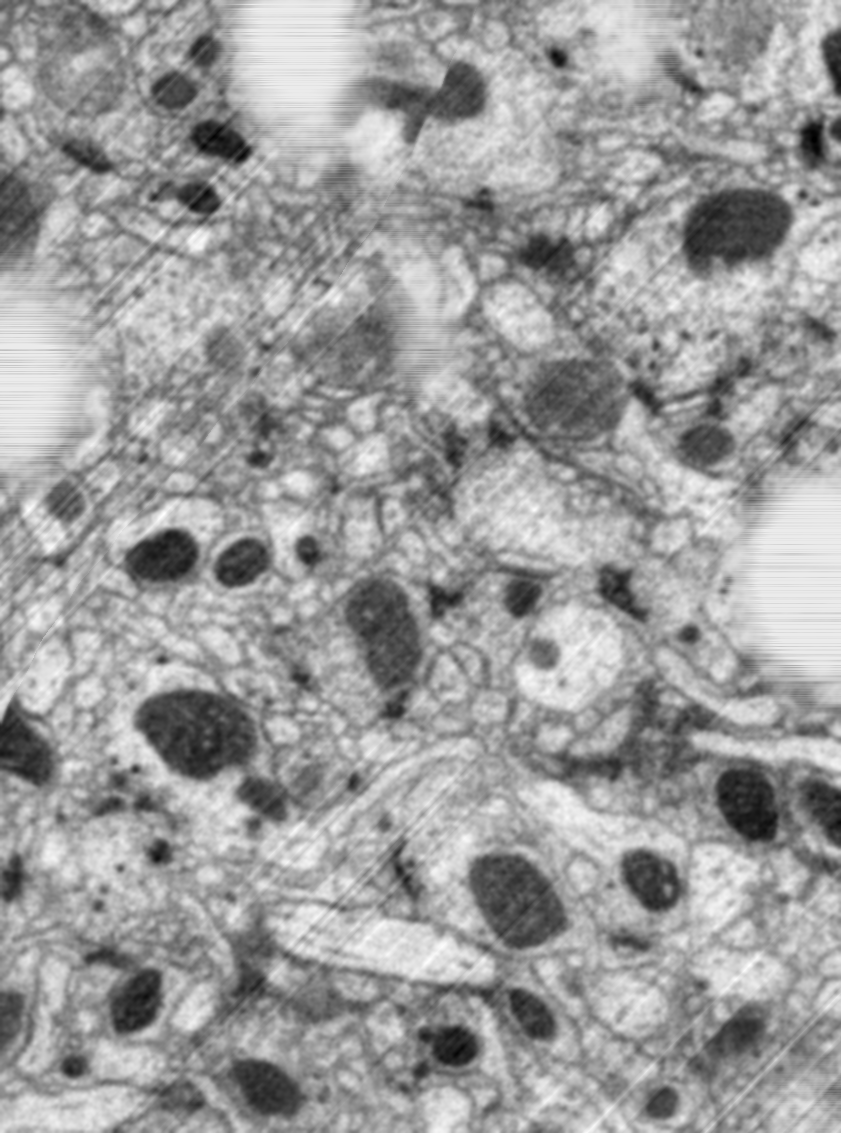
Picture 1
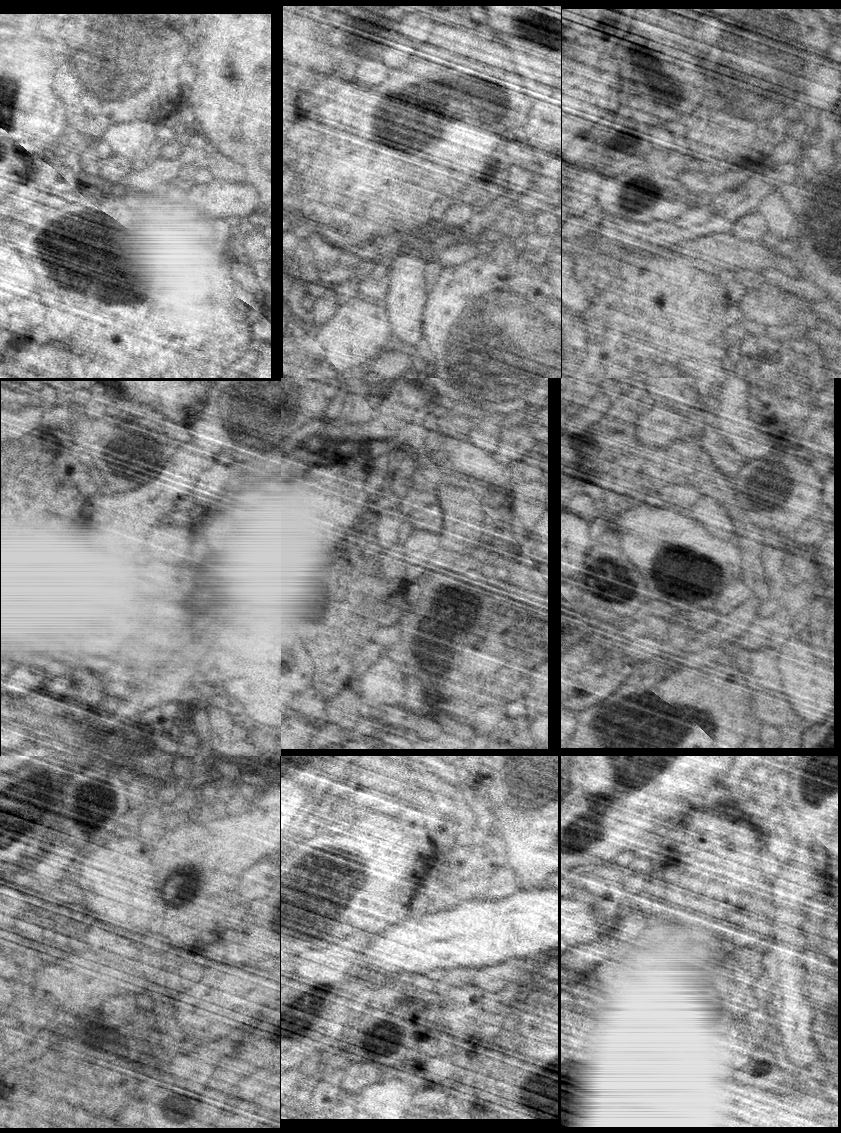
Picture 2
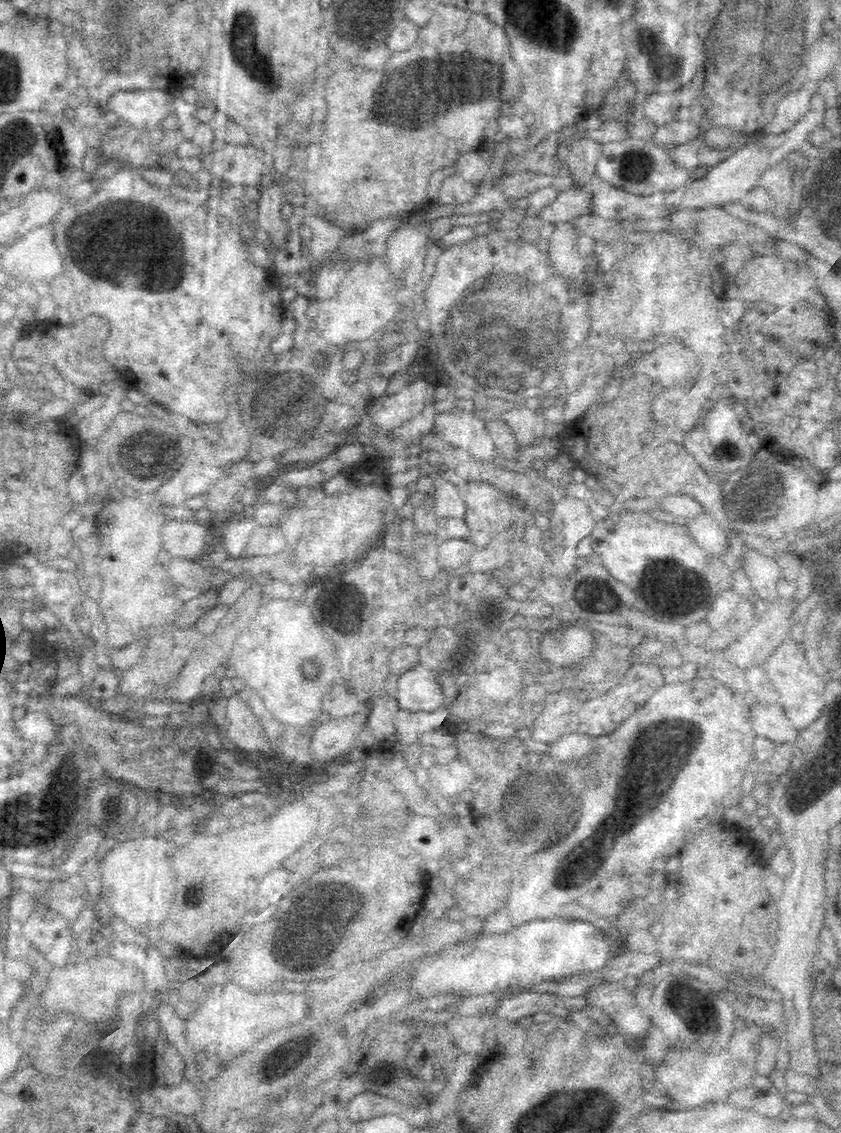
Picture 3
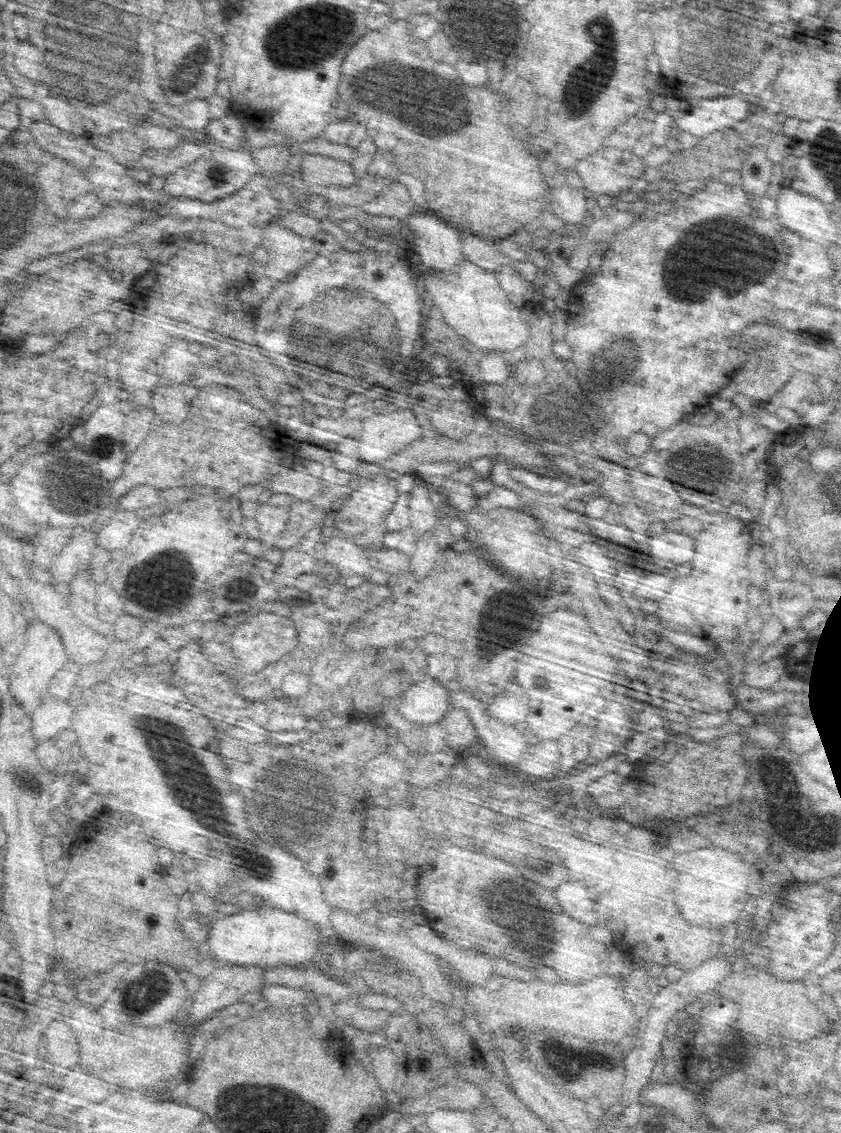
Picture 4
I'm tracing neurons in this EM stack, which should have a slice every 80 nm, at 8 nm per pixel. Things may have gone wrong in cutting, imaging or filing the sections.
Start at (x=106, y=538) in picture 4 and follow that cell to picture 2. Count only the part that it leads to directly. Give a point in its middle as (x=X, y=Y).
(x=707, y=513)

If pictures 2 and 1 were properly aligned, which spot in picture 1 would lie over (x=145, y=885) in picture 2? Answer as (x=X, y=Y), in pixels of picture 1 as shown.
(x=694, y=884)

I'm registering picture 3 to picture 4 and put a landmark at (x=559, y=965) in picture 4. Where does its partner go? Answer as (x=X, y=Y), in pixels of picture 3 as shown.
(x=272, y=974)

